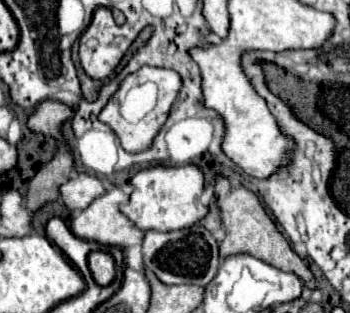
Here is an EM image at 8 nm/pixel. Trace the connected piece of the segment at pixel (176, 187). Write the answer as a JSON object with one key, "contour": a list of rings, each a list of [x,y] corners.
{"contour":[[[153,166],[137,172],[131,184],[133,192],[129,204],[123,206],[123,214],[143,232],[171,232],[189,228],[207,214],[207,208],[197,200],[197,192],[203,192],[203,172],[197,166]]]}

